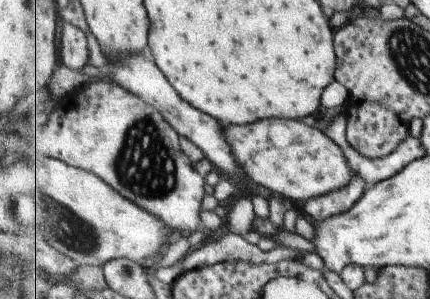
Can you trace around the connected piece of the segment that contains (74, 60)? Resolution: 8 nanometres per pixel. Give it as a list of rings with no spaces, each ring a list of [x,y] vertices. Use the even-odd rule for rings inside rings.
[[[71,23],[62,24],[61,60],[70,69],[81,70],[89,64],[89,44],[85,31]]]

